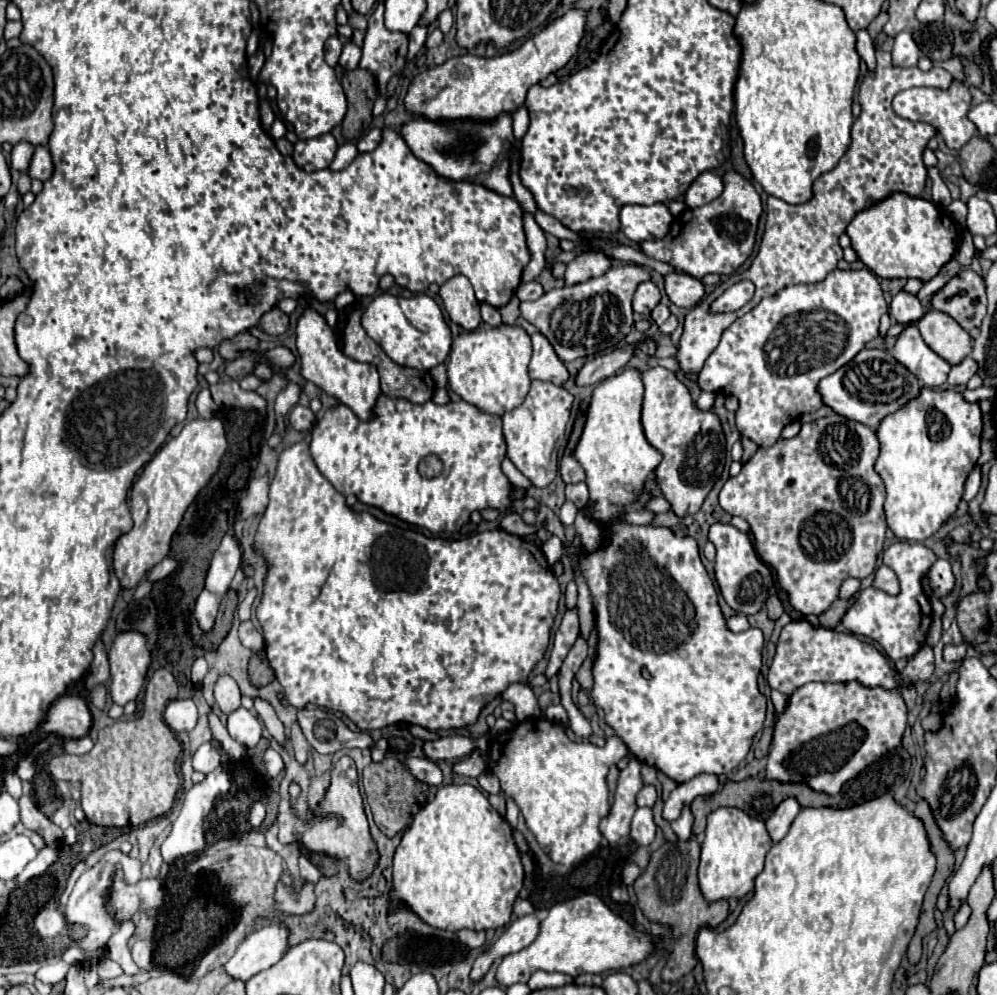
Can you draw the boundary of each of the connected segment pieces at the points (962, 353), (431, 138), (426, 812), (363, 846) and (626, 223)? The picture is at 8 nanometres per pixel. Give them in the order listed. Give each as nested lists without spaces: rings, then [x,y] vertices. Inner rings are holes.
[[[929,310],[917,326],[925,344],[949,364],[959,364],[965,356],[969,356],[971,336],[949,314]]]
[[[509,114],[499,116],[495,122],[471,122],[471,120],[429,122],[417,118],[403,128],[403,140],[413,150],[413,154],[419,160],[427,162],[439,176],[483,184],[485,188],[495,190],[503,196],[513,196],[509,182],[509,154],[515,144],[515,138]]]
[[[449,784],[437,790],[435,798],[415,814],[413,822],[403,832],[393,858],[393,888],[389,892],[389,902],[391,910],[403,904],[425,924],[439,930],[489,930],[503,928],[511,922],[513,902],[521,886],[523,866],[509,822],[499,816],[475,786]]]
[[[343,756],[331,772],[331,782],[323,800],[311,810],[311,818],[299,816],[295,814],[293,806],[287,806],[279,812],[277,824],[279,824],[279,840],[283,844],[305,840],[305,846],[309,846],[311,850],[325,852],[329,856],[343,860],[349,866],[351,876],[357,880],[363,880],[371,874],[373,864],[377,862],[377,852],[375,852],[375,842],[369,834],[367,818],[363,812],[363,800],[357,788],[357,778],[359,776],[357,776],[355,762],[349,756]]]
[[[629,204],[621,210],[621,230],[633,242],[663,238],[669,232],[671,222],[673,216],[665,204]]]

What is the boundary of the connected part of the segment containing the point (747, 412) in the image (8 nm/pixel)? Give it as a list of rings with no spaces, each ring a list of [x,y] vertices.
[[[859,268],[859,270],[833,270],[823,282],[817,282],[817,284],[803,284],[803,286],[787,286],[783,288],[779,294],[773,294],[773,296],[767,296],[763,298],[753,310],[749,310],[747,314],[743,314],[741,318],[737,318],[721,336],[721,342],[719,346],[713,350],[713,354],[705,360],[701,372],[697,374],[697,382],[701,386],[701,390],[717,390],[717,392],[723,392],[723,394],[733,394],[739,398],[739,410],[737,410],[737,416],[735,416],[735,424],[739,428],[739,432],[747,438],[751,438],[757,446],[771,446],[779,440],[779,434],[781,434],[781,428],[789,422],[793,422],[795,418],[799,418],[803,412],[813,412],[817,408],[823,406],[823,402],[819,402],[819,394],[815,390],[817,382],[829,374],[833,374],[839,366],[845,366],[859,350],[865,348],[867,342],[871,342],[873,338],[879,336],[879,318],[887,312],[887,302],[883,298],[883,290],[875,278],[875,274],[867,268]]]

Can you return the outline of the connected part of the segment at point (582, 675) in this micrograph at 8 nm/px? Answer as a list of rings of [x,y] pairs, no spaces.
[[[587,658],[587,662],[583,662],[583,666],[579,668],[579,672],[575,674],[575,678],[579,680],[583,690],[591,690],[593,686],[593,658]]]

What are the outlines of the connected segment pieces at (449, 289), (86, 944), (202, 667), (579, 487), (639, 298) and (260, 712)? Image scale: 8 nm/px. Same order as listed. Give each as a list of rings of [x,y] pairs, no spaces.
[[[457,274],[449,278],[441,290],[439,296],[445,304],[445,310],[449,312],[449,318],[457,322],[459,326],[473,330],[481,324],[481,312],[479,312],[479,300],[475,298],[473,286],[467,276]]]
[[[111,850],[111,852],[107,852],[105,856],[103,856],[103,864],[95,864],[91,870],[85,870],[81,876],[79,876],[79,880],[77,880],[77,884],[75,884],[75,888],[73,888],[73,892],[71,892],[71,896],[69,896],[69,902],[67,902],[67,906],[65,906],[65,918],[67,918],[67,922],[73,922],[73,924],[83,924],[83,926],[87,926],[87,936],[83,938],[83,940],[79,940],[77,942],[77,946],[91,958],[91,960],[99,960],[99,958],[103,958],[103,950],[105,950],[105,944],[107,944],[107,940],[109,940],[109,936],[119,928],[119,924],[105,912],[105,904],[107,904],[107,886],[111,884],[111,880],[109,880],[109,874],[111,874],[111,870],[113,870],[113,864],[121,864],[123,866],[123,872],[125,872],[125,878],[127,878],[127,882],[137,882],[137,880],[141,880],[141,860],[139,858],[133,858],[131,854],[123,854],[121,850]]]
[[[197,658],[197,660],[193,662],[191,672],[193,672],[193,676],[191,676],[193,682],[199,686],[201,680],[203,680],[203,676],[205,676],[205,672],[207,672],[207,662],[205,662],[205,658]]]
[[[579,482],[579,484],[567,484],[567,488],[565,488],[565,496],[567,496],[567,500],[571,500],[577,508],[585,506],[585,502],[589,500],[587,484],[585,484],[585,482]]]
[[[653,282],[639,284],[633,297],[633,311],[637,314],[649,314],[661,300],[659,288]]]
[[[253,698],[253,706],[255,706],[255,712],[257,712],[257,716],[261,718],[263,726],[269,730],[271,738],[273,738],[279,746],[285,748],[285,744],[287,744],[285,728],[283,728],[283,722],[277,718],[273,706],[271,706],[267,700],[263,700],[263,698]]]

